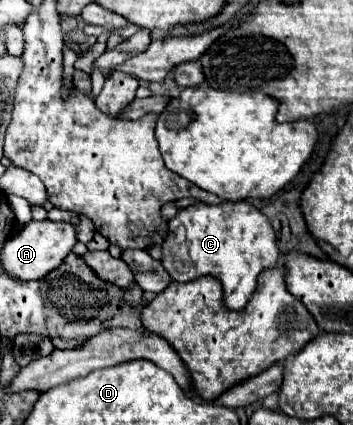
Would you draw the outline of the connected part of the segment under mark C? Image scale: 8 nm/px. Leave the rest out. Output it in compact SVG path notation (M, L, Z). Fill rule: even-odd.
M225 200L215 206L197 202L181 208L177 216L169 220L161 264L175 282L189 282L205 274L219 278L223 284L225 306L229 310L241 310L257 288L257 276L265 268L275 266L277 258L277 236L269 218L249 202Z

